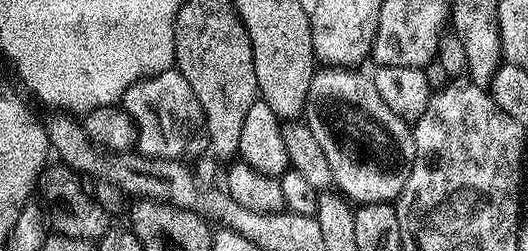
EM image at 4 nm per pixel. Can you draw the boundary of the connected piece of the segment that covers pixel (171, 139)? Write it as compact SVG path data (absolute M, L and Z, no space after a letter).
M172 69L151 75L135 83L124 93L121 106L133 117L139 134L137 151L151 159L175 159L183 155L183 144L200 130L203 110L199 98L189 89L189 81L179 70Z

